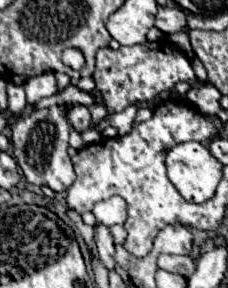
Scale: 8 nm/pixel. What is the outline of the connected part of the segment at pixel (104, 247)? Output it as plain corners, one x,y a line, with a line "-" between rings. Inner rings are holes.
104,224
96,226
96,248
98,248
98,254
104,262
104,266
108,270
112,270
116,266
116,262
114,262
114,238
110,234
110,228

